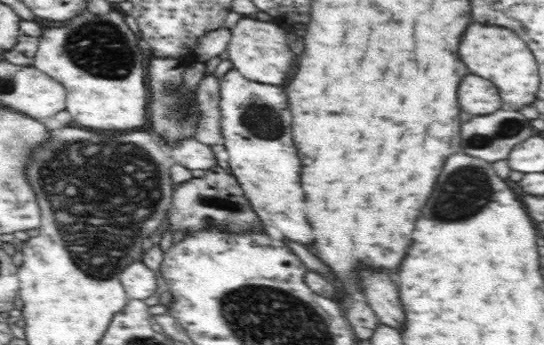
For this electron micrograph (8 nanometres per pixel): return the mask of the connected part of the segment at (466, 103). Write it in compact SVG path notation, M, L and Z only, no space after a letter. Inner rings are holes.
M466 75L458 89L458 105L473 116L488 115L502 107L499 91L488 79Z

